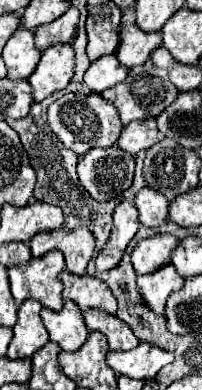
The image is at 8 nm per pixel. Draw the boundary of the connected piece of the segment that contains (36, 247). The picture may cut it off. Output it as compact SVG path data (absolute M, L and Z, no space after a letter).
M60 228L54 232L38 232L28 246L34 258L40 258L50 250L60 250L66 258L66 270L72 274L84 274L94 254L94 236L88 228Z

